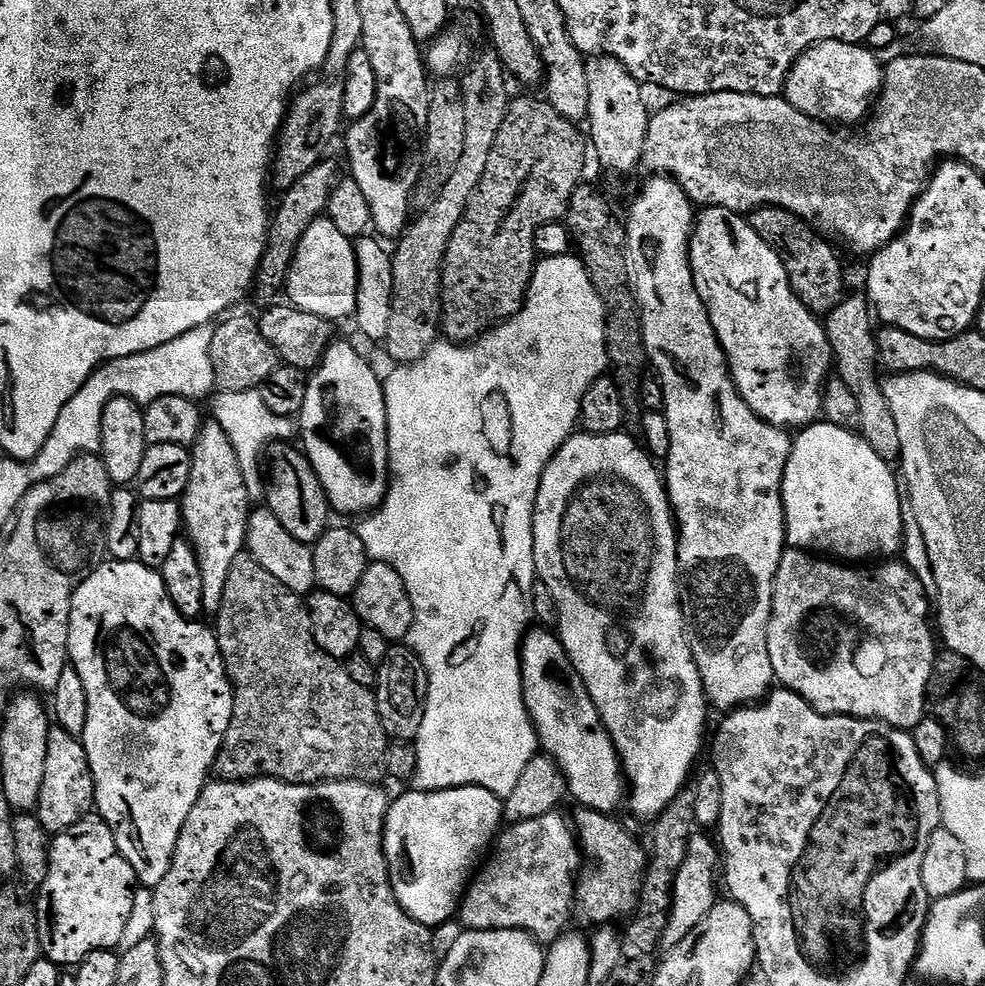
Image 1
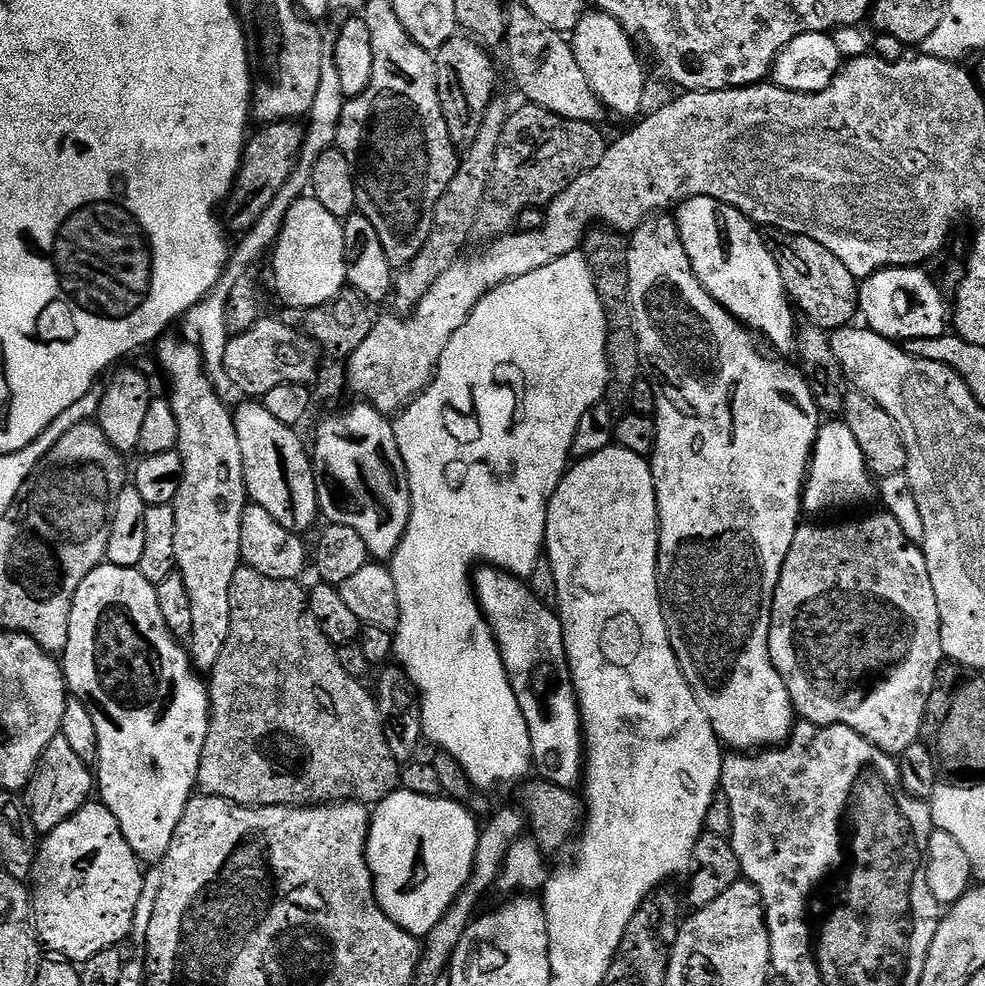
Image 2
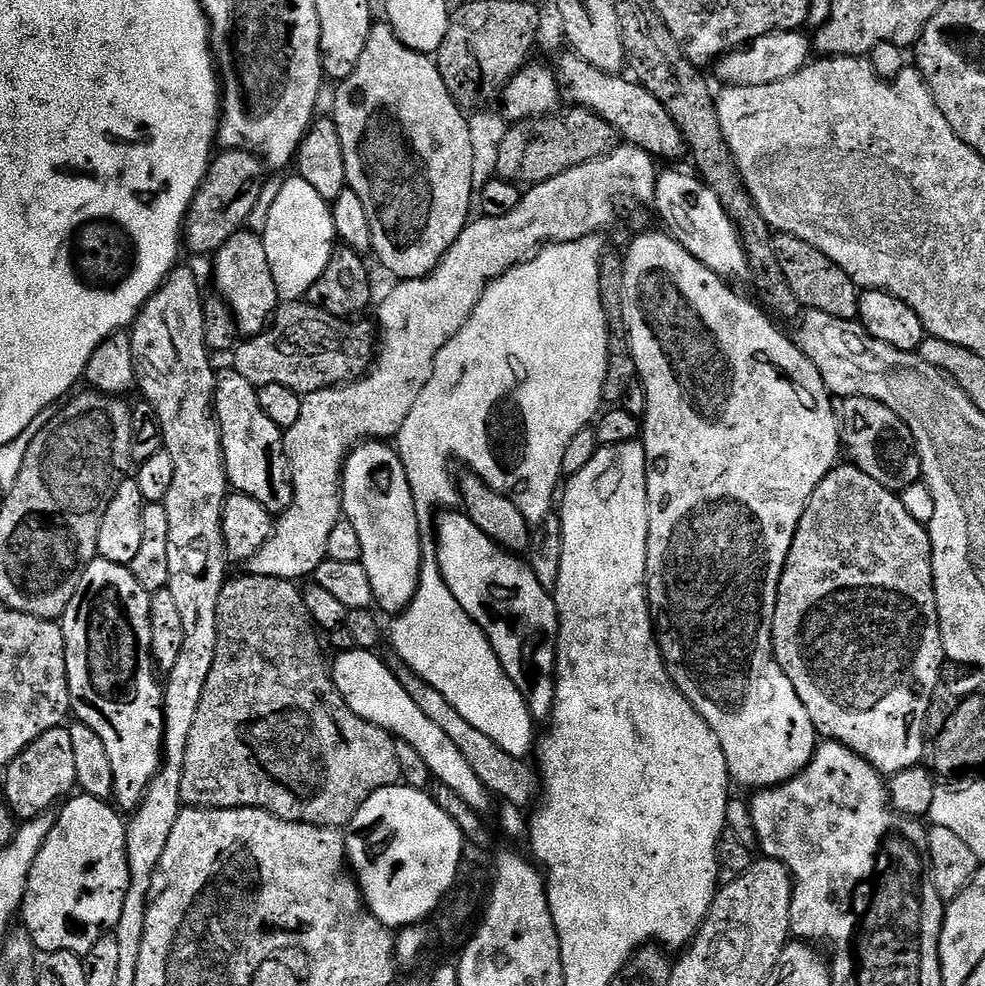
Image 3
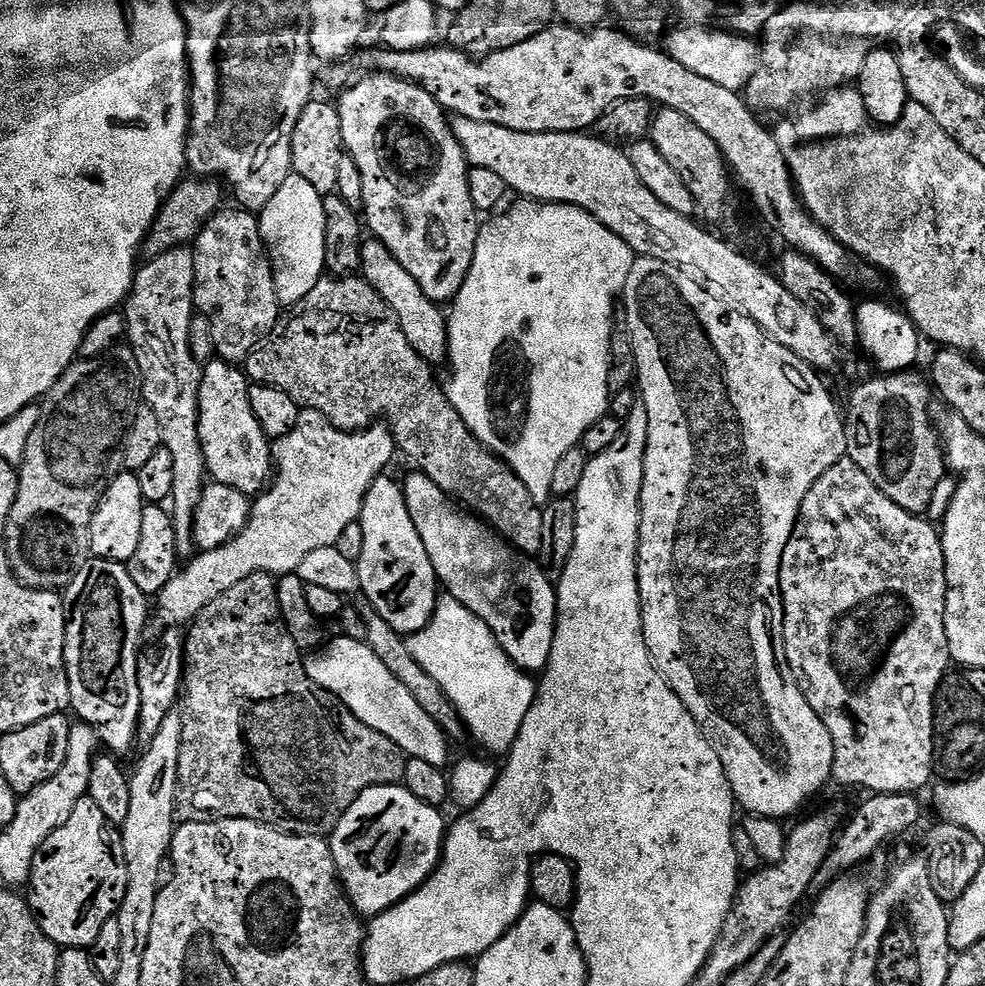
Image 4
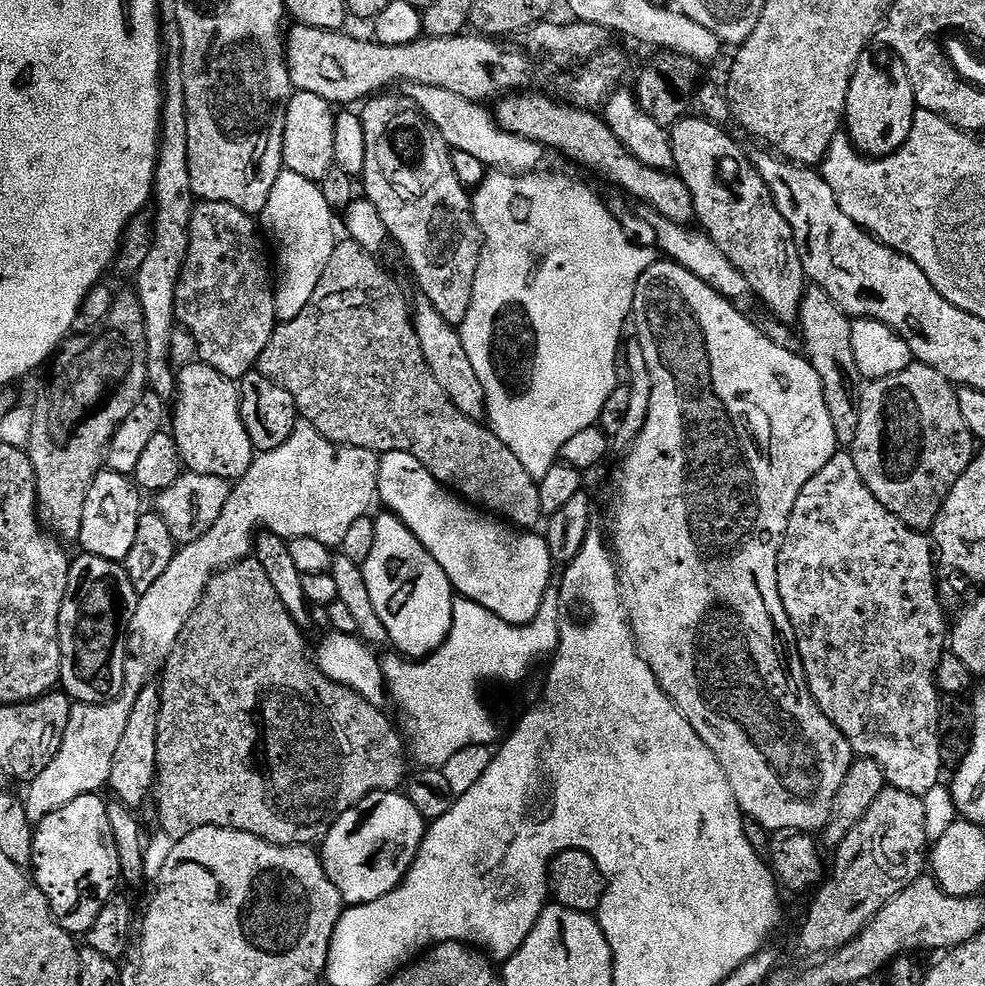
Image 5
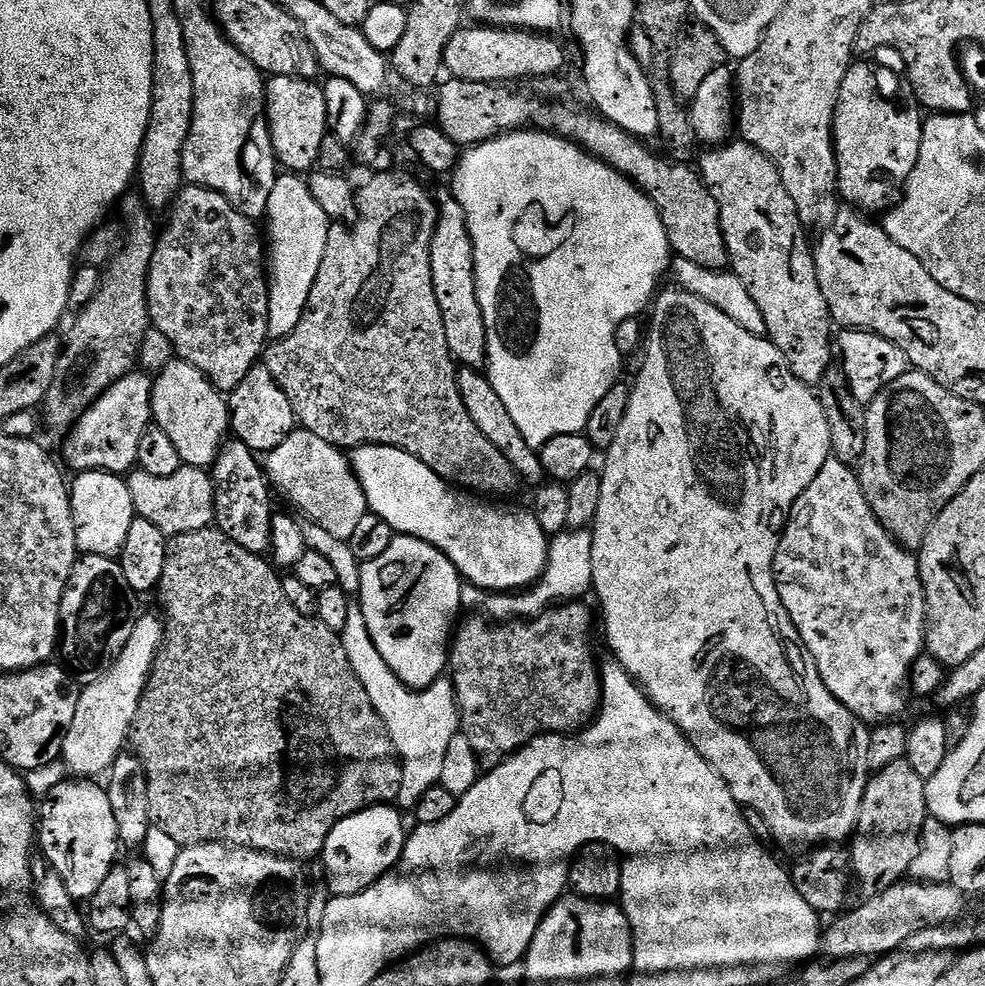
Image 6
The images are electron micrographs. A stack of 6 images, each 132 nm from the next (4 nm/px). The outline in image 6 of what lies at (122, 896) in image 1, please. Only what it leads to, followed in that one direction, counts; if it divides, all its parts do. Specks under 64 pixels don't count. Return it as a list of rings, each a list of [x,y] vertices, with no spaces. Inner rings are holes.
[[[66,778],[50,794],[46,794],[38,804],[38,848],[43,859],[50,862],[50,866],[62,878],[66,890],[78,902],[88,902],[94,894],[98,894],[98,886],[102,886],[106,874],[117,867],[116,855],[122,852],[118,822],[114,822],[114,814],[110,807],[107,787],[100,788],[92,778]]]

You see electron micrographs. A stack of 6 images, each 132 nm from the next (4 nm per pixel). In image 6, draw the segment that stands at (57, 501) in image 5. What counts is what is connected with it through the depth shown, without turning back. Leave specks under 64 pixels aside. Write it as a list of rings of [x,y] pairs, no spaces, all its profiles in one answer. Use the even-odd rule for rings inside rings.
[[[139,194],[125,195],[118,205],[119,212],[124,242],[108,267],[103,269],[98,294],[94,294],[83,310],[75,313],[76,321],[68,332],[68,340],[66,336],[63,341],[54,382],[42,405],[43,423],[45,420],[61,434],[67,433],[72,425],[78,423],[80,416],[95,405],[107,388],[137,367],[142,338],[150,327],[148,274],[156,249],[158,224],[152,221],[154,213]]]

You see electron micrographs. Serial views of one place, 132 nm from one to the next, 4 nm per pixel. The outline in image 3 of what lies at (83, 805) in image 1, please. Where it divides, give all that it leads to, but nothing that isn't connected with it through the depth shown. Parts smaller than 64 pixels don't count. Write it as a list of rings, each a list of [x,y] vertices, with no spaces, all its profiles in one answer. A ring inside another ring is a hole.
[[[55,728],[42,734],[42,738],[30,742],[30,746],[26,746],[26,750],[22,750],[14,762],[7,764],[5,772],[8,773],[4,776],[3,799],[17,821],[32,820],[55,809],[77,787],[73,743],[70,742],[68,728]]]

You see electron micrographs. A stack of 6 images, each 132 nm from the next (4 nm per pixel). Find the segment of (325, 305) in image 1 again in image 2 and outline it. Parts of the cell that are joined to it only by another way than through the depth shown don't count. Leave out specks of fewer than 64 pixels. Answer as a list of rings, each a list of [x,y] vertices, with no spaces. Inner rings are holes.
[[[301,198],[295,200],[290,206],[290,210],[286,214],[284,219],[284,225],[280,231],[280,237],[276,240],[274,247],[270,252],[270,260],[272,258],[272,280],[276,283],[276,292],[280,295],[281,305],[284,308],[313,308],[319,304],[324,304],[327,300],[332,300],[334,297],[340,295],[345,291],[346,278],[347,278],[347,266],[344,261],[343,254],[343,223],[334,218],[334,214],[330,214],[330,210],[326,210],[326,206],[322,206],[322,202],[318,202],[314,198]]]

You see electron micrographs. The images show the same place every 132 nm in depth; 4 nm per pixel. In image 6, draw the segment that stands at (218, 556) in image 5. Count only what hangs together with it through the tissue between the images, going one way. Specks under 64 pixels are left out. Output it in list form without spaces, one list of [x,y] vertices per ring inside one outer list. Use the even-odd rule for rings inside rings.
[[[294,430],[282,446],[267,453],[266,475],[269,485],[277,493],[280,491],[297,508],[297,513],[305,512],[311,523],[322,526],[322,530],[334,534],[339,540],[347,541],[359,520],[370,510],[351,459],[313,432]],[[141,615],[130,634],[130,642],[126,642],[122,654],[118,654],[110,670],[80,688],[78,710],[74,710],[74,722],[70,722],[70,730],[66,730],[62,753],[62,763],[73,777],[103,777],[125,751],[140,699],[148,685],[148,675],[152,673],[163,643],[164,620],[156,616]]]

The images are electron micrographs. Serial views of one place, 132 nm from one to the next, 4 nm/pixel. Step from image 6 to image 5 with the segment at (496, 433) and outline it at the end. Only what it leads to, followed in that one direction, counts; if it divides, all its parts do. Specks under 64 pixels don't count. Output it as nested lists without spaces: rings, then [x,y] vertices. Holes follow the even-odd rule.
[[[423,298],[417,299],[412,308],[412,324],[416,327],[418,342],[422,350],[422,358],[426,358],[426,366],[430,366],[430,374],[434,374],[434,382],[446,390],[446,398],[462,410],[471,420],[483,421],[486,413],[484,410],[484,391],[482,382],[478,382],[478,374],[474,370],[470,358],[466,354],[466,346],[462,346],[462,338],[457,325],[448,324],[438,310]]]

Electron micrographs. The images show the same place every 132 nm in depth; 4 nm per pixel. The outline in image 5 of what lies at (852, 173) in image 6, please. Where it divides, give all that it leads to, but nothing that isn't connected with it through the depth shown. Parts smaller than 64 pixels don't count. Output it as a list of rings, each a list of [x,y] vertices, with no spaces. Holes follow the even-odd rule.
[[[871,51],[864,52],[856,64],[846,98],[844,119],[846,135],[852,145],[869,158],[879,158],[894,154],[904,145],[906,138],[910,138],[918,105],[907,75],[900,74],[900,77],[896,77],[872,55]]]

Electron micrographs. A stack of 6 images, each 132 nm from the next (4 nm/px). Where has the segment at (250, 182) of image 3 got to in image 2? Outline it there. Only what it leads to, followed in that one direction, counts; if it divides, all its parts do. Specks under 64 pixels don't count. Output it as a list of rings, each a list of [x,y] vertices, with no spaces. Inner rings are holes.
[[[277,120],[274,124],[257,127],[257,132],[255,129],[251,133],[244,146],[240,172],[232,183],[232,191],[227,200],[222,204],[222,220],[229,233],[243,234],[253,228],[258,218],[262,218],[262,210],[266,210],[266,206],[274,202],[278,190],[282,190],[282,186],[286,184],[286,178],[290,178],[304,141],[305,129],[298,125],[296,120]]]

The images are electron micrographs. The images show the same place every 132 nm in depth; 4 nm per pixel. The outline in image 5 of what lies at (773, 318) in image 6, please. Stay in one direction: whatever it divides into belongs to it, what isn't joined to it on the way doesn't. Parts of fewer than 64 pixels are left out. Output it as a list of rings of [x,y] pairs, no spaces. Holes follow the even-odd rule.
[[[695,115],[685,116],[670,129],[676,163],[674,172],[694,198],[695,219],[698,224],[700,220],[699,227],[707,232],[714,246],[718,246],[718,250],[722,250],[722,254],[726,254],[726,258],[730,258],[732,265],[740,271],[742,278],[746,278],[751,295],[757,296],[778,319],[795,321],[800,315],[806,277],[791,226],[776,209],[766,182],[762,182],[762,174],[758,174],[752,164],[751,155],[747,151],[744,153],[739,142],[727,136],[721,125]]]

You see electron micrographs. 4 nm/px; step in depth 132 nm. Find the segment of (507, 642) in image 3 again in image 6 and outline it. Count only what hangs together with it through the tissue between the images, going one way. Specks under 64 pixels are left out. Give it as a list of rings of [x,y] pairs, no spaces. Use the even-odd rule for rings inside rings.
[[[363,444],[361,448],[351,449],[350,459],[371,512],[390,522],[393,533],[417,536],[422,542],[447,554],[461,577],[473,584],[473,589],[512,594],[517,590],[531,589],[543,574],[548,564],[550,536],[538,526],[538,518],[532,510],[523,512],[520,508],[499,508],[496,502],[483,504],[480,501],[483,499],[450,486],[437,472],[430,470],[430,466],[401,448]]]

